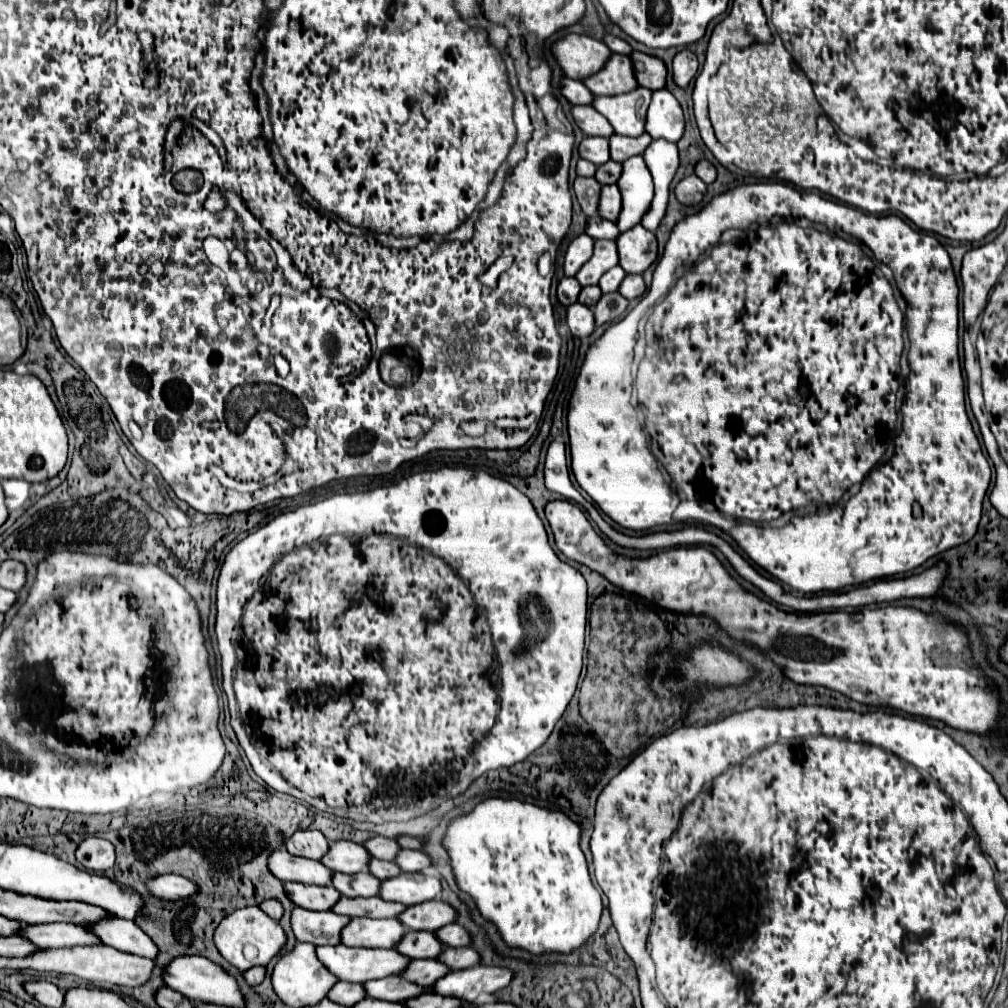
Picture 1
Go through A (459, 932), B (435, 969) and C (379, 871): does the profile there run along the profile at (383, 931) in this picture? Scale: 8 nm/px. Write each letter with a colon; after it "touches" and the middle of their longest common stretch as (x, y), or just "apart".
A: apart
B: apart
C: apart

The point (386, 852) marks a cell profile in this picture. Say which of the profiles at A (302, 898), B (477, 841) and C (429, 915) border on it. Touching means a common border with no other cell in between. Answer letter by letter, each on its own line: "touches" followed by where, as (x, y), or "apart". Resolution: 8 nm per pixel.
A: apart
B: apart
C: apart

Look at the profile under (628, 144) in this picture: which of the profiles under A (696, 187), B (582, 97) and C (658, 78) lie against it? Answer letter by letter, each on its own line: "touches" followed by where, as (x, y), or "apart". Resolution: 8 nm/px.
A: apart
B: apart
C: apart

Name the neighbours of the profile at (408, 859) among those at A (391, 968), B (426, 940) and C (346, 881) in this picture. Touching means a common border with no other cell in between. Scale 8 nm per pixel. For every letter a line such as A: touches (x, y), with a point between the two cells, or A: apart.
A: apart
B: apart
C: apart

